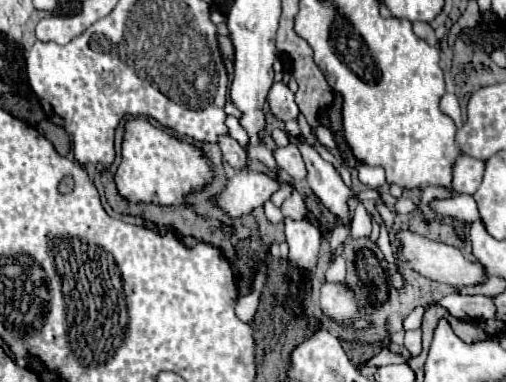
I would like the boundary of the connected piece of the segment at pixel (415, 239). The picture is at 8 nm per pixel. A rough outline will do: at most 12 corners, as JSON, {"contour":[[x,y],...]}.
{"contour":[[400,231],[402,259],[454,287],[488,279],[458,247]]}

